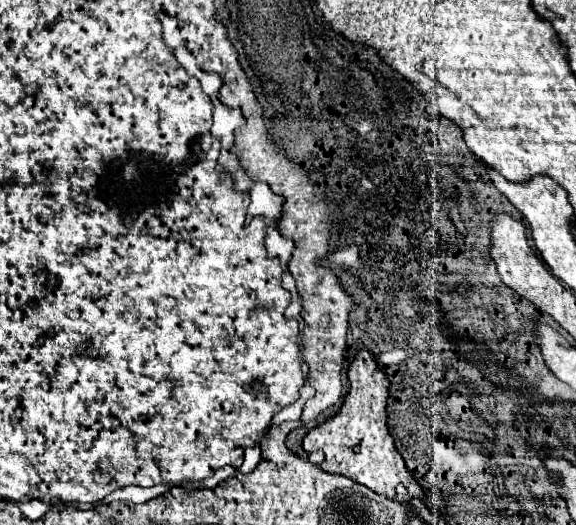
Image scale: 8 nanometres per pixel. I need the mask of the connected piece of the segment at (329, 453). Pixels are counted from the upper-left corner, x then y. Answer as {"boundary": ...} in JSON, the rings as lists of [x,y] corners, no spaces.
{"boundary":[[[360,349],[356,353],[348,369],[348,379],[350,379],[350,391],[344,399],[342,411],[336,417],[312,429],[304,437],[304,449],[308,453],[324,451],[326,459],[320,465],[324,471],[350,477],[352,481],[362,483],[374,493],[384,495],[392,501],[406,503],[413,498],[424,497],[424,490],[413,475],[410,475],[388,431],[386,403],[390,395],[388,393],[390,381],[388,375],[378,367],[374,355],[368,349]]]}

